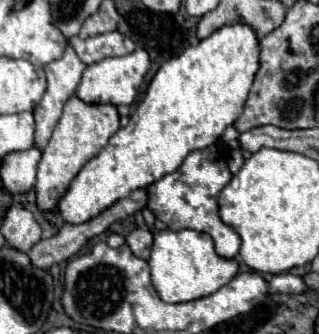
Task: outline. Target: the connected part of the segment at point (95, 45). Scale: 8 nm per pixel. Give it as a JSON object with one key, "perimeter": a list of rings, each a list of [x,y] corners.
{"perimeter":[[[119,31],[101,33],[101,35],[95,35],[95,37],[89,37],[89,39],[73,37],[73,39],[69,39],[69,43],[73,45],[73,49],[77,51],[79,59],[85,65],[97,63],[97,61],[101,61],[105,57],[127,55],[127,53],[131,53],[131,51],[137,49],[135,41],[131,37],[121,35]]]}

